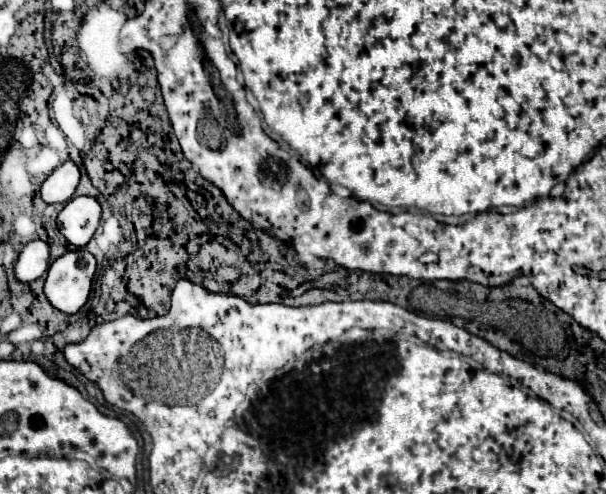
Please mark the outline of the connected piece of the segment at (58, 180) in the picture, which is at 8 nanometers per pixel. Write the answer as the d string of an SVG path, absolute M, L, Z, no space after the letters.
M67 160L63 162L59 168L55 168L49 178L43 182L41 186L41 198L47 204L59 204L59 202L67 202L81 178L81 170L75 162Z

